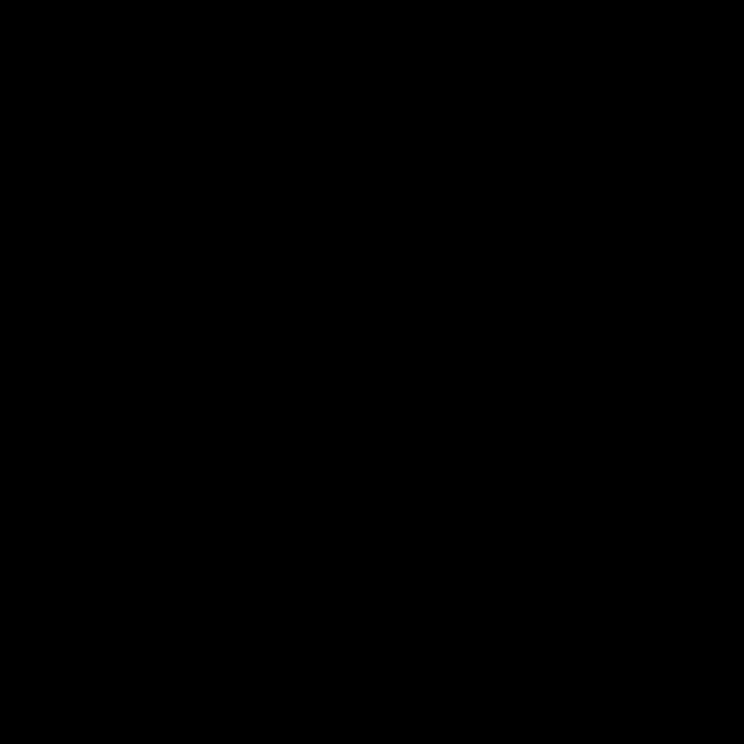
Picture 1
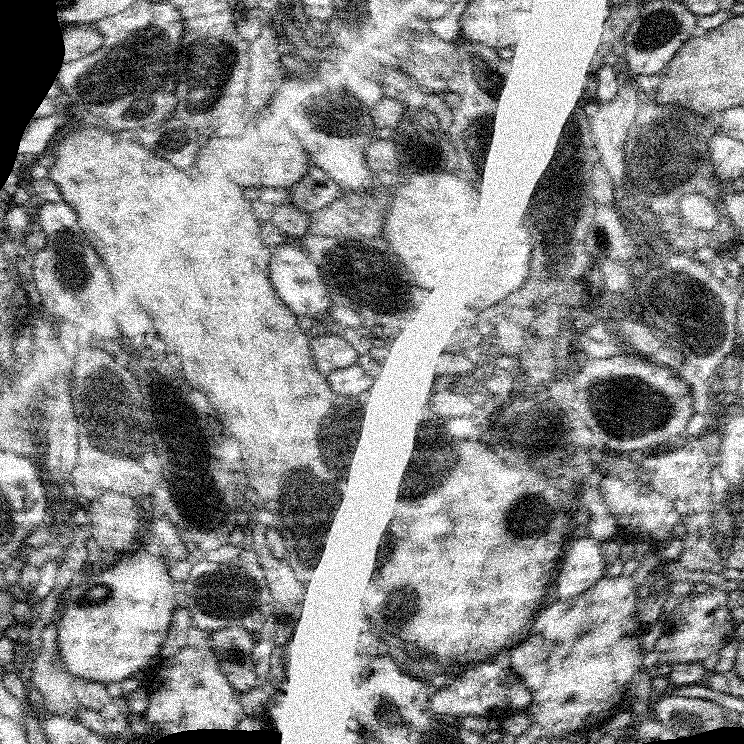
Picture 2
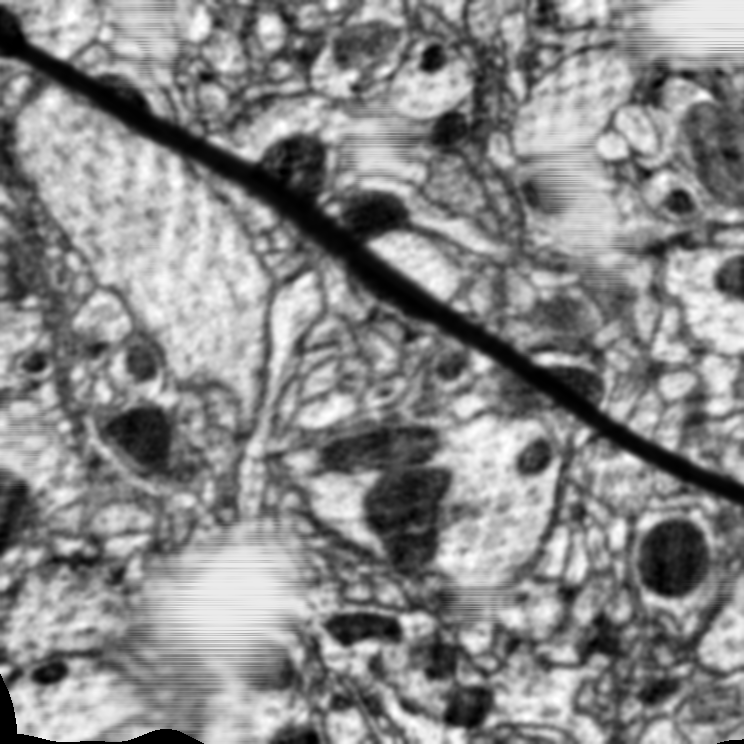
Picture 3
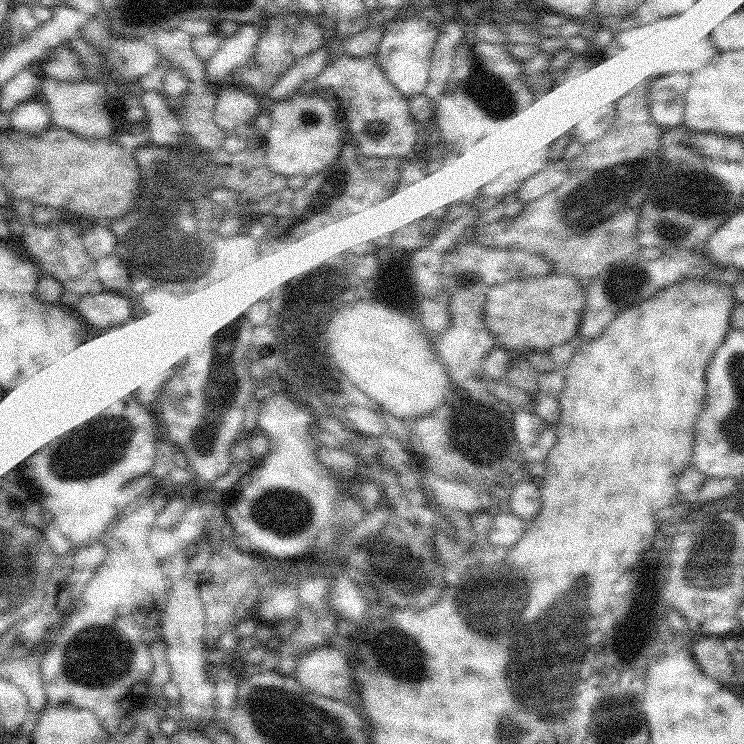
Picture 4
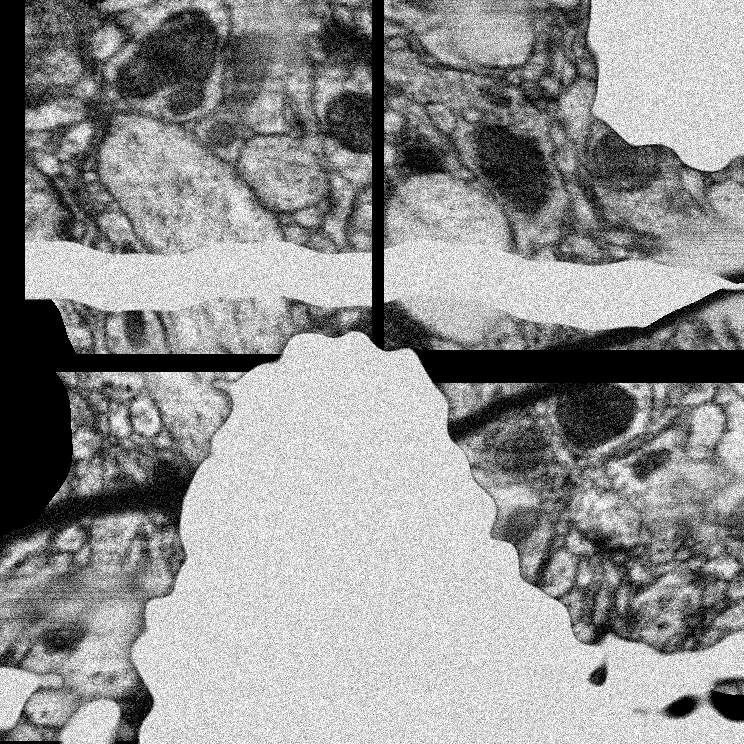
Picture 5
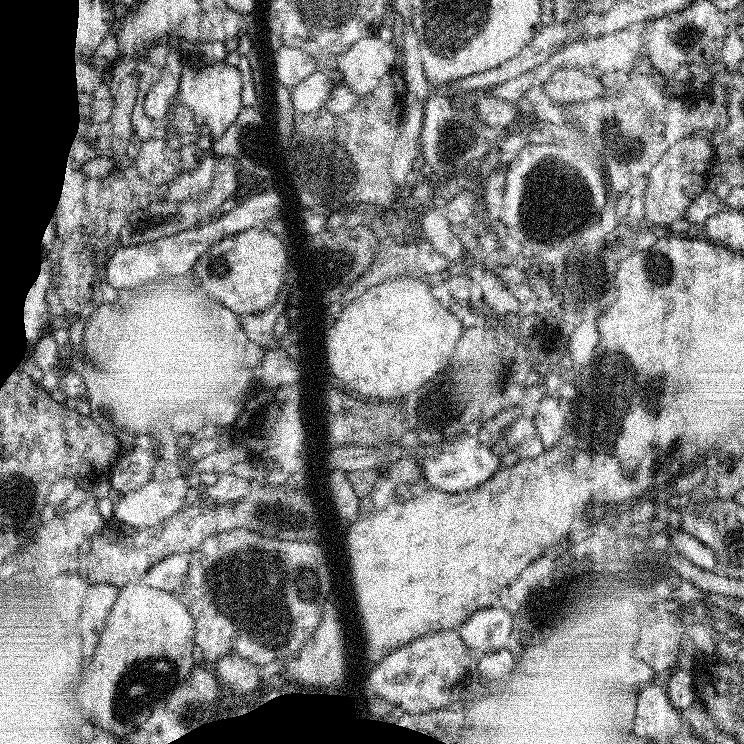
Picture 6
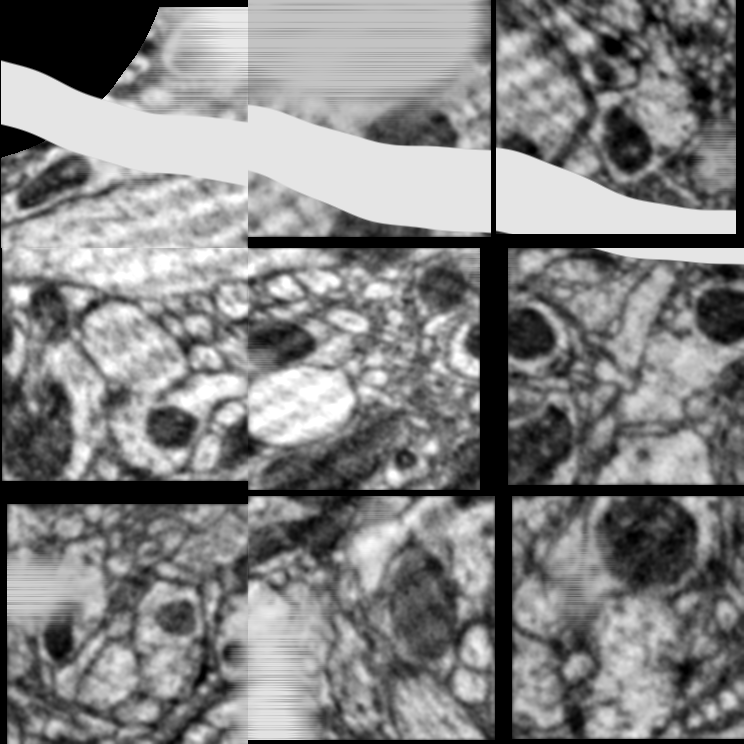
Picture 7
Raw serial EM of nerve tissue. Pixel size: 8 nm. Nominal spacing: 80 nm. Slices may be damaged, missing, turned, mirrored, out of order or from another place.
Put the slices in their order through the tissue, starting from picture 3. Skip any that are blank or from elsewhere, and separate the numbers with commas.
3, 6, 5, 2, 7, 4

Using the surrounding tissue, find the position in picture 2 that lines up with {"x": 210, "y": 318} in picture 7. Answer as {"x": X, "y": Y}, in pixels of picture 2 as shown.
{"x": 291, "y": 233}

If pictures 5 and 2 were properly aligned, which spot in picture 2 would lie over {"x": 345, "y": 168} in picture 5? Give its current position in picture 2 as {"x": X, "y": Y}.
{"x": 322, "y": 151}

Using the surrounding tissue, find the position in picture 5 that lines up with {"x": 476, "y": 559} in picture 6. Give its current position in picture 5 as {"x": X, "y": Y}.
{"x": 202, "y": 402}

